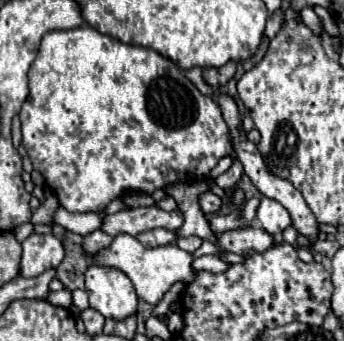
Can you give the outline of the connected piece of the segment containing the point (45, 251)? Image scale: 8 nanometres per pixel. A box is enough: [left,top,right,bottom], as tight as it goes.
[20,233,64,277]

